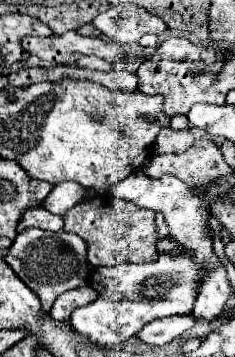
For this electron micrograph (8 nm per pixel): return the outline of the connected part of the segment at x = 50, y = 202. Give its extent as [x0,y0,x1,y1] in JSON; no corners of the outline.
[42,182,86,216]

